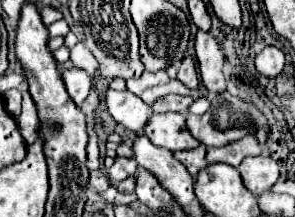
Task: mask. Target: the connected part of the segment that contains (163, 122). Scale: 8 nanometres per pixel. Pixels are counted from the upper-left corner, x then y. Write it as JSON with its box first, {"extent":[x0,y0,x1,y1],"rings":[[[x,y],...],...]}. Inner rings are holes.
{"extent":[143,113,197,151],"rings":[[[155,113],[143,127],[149,141],[157,147],[169,151],[195,149],[197,139],[193,139],[185,127],[185,117],[181,113]]]}

